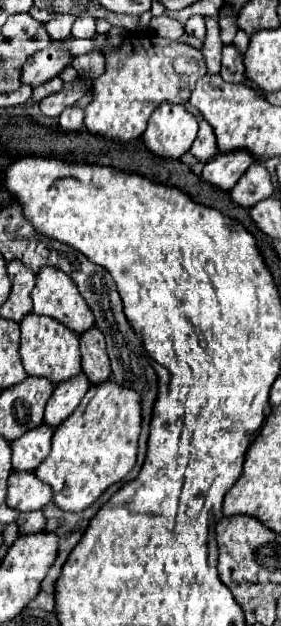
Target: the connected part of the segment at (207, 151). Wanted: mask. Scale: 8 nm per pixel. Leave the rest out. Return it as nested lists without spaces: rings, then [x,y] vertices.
[[[200,120],[200,130],[198,130],[198,138],[194,140],[192,144],[192,154],[202,162],[210,162],[216,154],[218,154],[218,148],[216,148],[216,142],[214,142],[214,132],[210,130],[210,124],[206,120]]]

